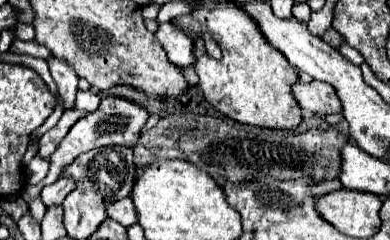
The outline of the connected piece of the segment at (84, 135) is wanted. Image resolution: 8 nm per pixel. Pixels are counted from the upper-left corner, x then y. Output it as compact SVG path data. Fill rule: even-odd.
M104 97L100 107L96 111L90 111L86 113L82 119L78 119L68 135L60 141L58 149L52 153L52 159L50 159L50 167L47 175L47 179L43 180L37 185L27 185L21 193L21 197L30 203L37 196L39 196L42 188L45 185L54 183L58 177L60 177L60 171L64 165L72 163L78 155L90 151L90 149L96 149L96 147L110 147L110 145L124 145L124 147L134 147L140 139L140 133L142 133L142 127L146 125L150 113L136 105L134 101L130 99L124 99L124 97Z

